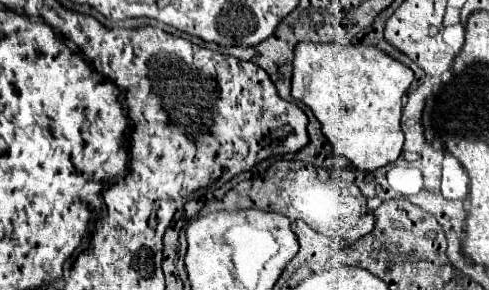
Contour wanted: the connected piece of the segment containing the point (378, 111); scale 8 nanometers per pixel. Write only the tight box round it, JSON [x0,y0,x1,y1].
[291,42,413,170]

